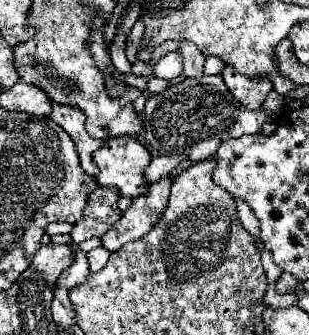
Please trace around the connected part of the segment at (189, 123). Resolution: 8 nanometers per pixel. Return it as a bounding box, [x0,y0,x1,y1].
[144,76,270,162]

